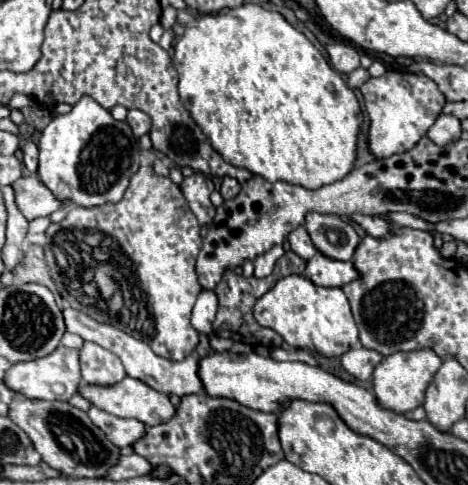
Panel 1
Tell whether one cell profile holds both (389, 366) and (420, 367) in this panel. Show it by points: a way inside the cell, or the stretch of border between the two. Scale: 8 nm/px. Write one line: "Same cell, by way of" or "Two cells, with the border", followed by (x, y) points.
Same cell, by way of (416, 374)

